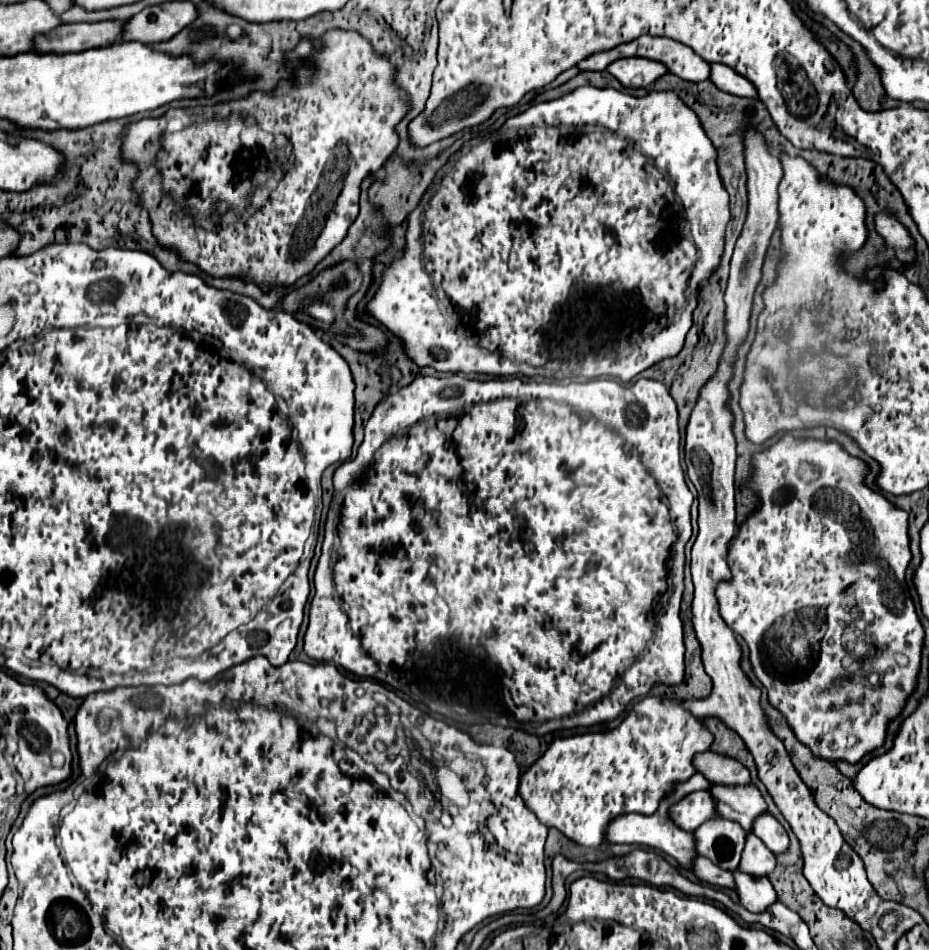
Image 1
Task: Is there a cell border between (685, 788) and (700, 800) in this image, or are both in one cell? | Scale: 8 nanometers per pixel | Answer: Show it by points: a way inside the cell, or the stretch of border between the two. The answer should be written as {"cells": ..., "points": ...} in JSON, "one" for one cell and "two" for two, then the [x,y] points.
{"cells":"two","points":[[695,832],[685,831],[681,827],[676,826],[669,811],[673,805],[683,800],[684,796],[690,795],[695,791],[709,790]]}

